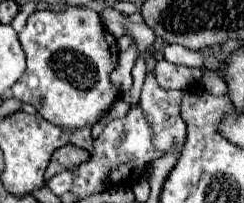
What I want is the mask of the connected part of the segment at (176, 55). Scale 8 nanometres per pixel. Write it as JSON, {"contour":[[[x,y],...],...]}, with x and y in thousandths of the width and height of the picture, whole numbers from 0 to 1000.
{"contour":[[[672,222],[664,271],[689,310],[713,310],[713,320],[770,320],[770,330],[795,330],[795,320],[828,330],[836,320],[820,251],[779,251],[738,222]]]}

